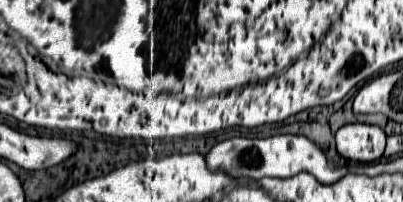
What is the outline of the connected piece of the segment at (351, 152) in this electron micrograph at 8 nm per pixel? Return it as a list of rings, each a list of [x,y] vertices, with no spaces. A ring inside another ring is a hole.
[[[345,124],[335,134],[337,152],[357,162],[375,162],[385,150],[385,132],[369,124]]]

